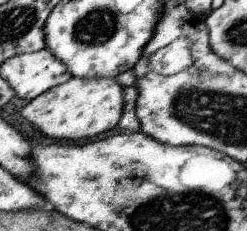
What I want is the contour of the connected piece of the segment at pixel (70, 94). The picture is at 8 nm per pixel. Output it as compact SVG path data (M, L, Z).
M70 77L66 83L56 85L50 91L38 95L36 99L28 101L20 109L20 117L26 119L30 125L34 125L42 135L56 141L92 139L94 135L106 133L118 125L124 109L122 93L124 87L120 87L112 77L94 77L94 79Z

